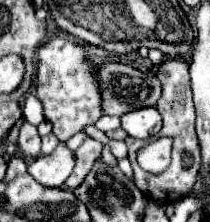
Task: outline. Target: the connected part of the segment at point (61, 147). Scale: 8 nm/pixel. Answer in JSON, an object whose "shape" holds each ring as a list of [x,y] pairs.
{"shape":[[[58,143],[50,155],[40,155],[34,159],[28,165],[28,171],[38,183],[46,187],[60,187],[70,177],[74,163],[74,151],[70,151],[66,143]]]}

